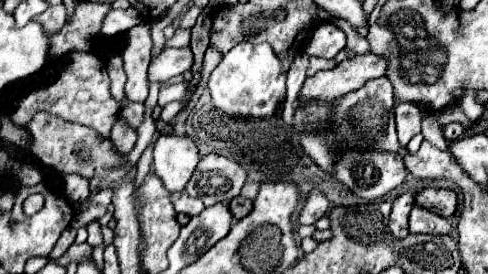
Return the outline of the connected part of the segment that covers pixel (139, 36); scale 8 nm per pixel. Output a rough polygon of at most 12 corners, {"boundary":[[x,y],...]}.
{"boundary":[[149,22],[127,32],[121,50],[127,72],[125,96],[145,102],[151,62]]}

